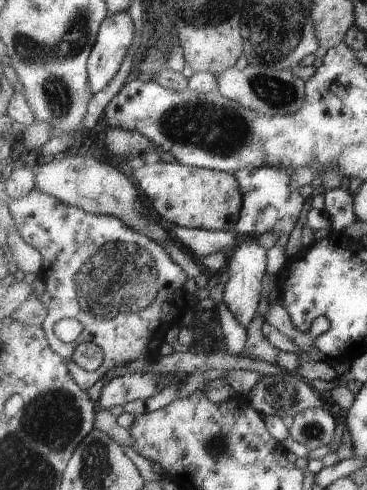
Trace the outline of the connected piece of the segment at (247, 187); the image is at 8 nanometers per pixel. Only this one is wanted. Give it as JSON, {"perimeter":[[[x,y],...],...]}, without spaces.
{"perimeter":[[[264,166],[242,168],[235,173],[242,187],[243,208],[235,232],[241,239],[262,237],[273,231],[279,235],[290,235],[306,207],[306,198],[300,193],[300,185],[293,178],[296,170],[288,166]]]}

